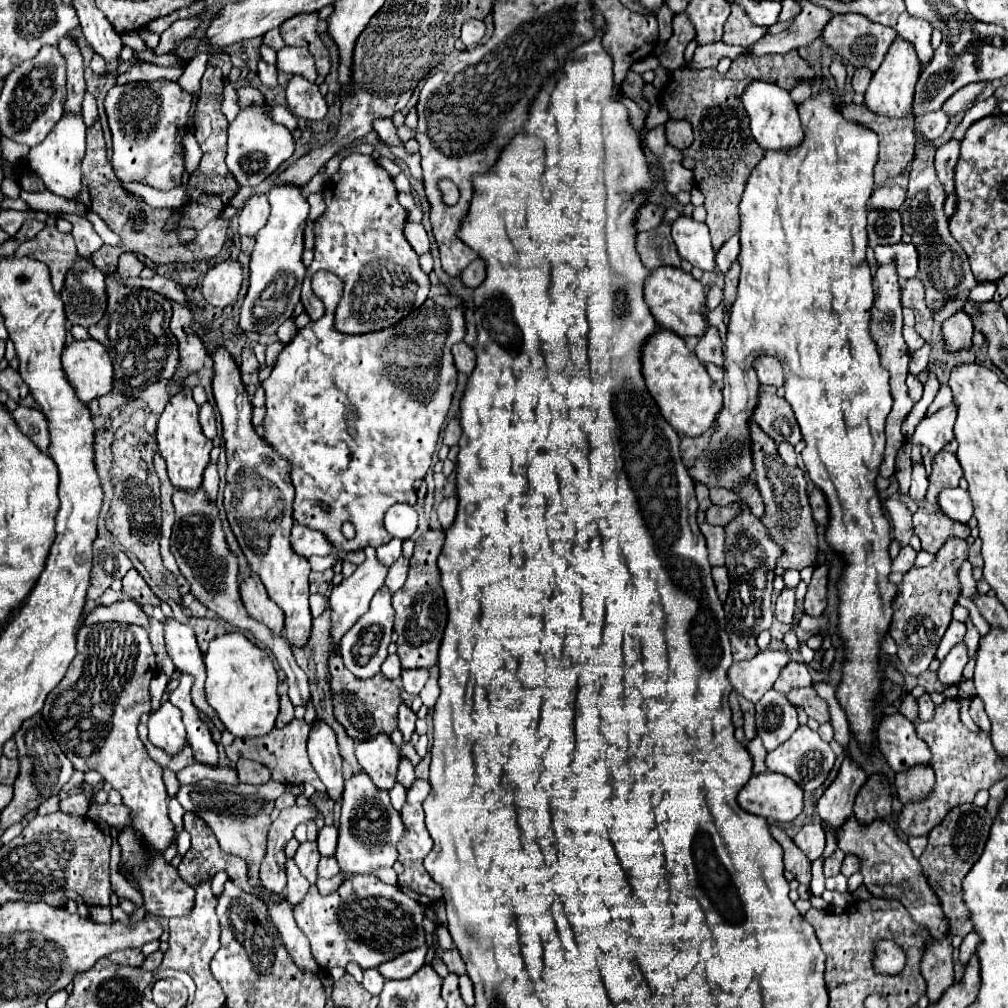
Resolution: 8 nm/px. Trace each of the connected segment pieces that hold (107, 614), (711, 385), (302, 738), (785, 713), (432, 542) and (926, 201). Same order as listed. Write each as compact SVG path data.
M121 600L111 606L97 606L85 616L85 624L99 624L99 622L125 622L149 628L145 612L133 600Z
M657 330L649 336L641 350L641 372L645 386L653 400L657 402L661 416L685 436L701 436L711 428L721 410L723 396L715 382L709 378L701 360L691 352L685 340L669 330Z
M293 720L289 722L283 730L273 728L269 734L265 734L263 738L235 738L235 742L231 746L225 748L227 756L231 762L237 762L239 758L247 758L247 760L257 760L259 764L267 766L273 780L285 784L285 786L295 786L295 784L311 784L315 788L315 792L325 794L325 786L321 784L321 780L317 778L309 758L307 758L307 750L305 750L305 742L307 742L307 734L309 734L309 724L305 720Z
M767 692L755 704L757 736L761 736L767 752L783 744L799 726L797 712L781 692Z
M427 530L415 540L407 582L399 592L393 594L393 608L397 612L395 632L399 634L397 656L401 658L401 668L431 668L437 664L443 630L447 626L447 602L445 592L441 590L441 572L437 566L437 556L443 548L443 542L443 530Z
M921 138L917 142L915 160L913 160L911 172L909 172L907 198L899 210L901 218L903 218L903 230L905 230L905 234L911 236L911 242L917 246L917 252L919 252L919 278L925 286L929 304L939 298L951 298L965 290L969 292L971 288L977 286L977 280L971 274L965 250L959 246L959 242L951 236L951 232L947 228L949 218L943 212L945 192L943 192L943 186L933 168L935 150L937 148L933 146L931 140L925 142L925 138Z

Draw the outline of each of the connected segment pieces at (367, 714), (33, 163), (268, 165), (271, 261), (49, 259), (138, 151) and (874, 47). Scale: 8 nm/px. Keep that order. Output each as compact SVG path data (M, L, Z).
M339 654L329 656L329 674L331 674L335 718L345 726L351 738L367 740L379 732L391 734L397 728L397 708L401 704L401 696L399 688L389 678L385 678L379 672L369 680L359 680L345 668Z
M63 114L61 122L49 132L45 142L33 146L27 154L27 162L33 172L37 172L45 186L63 198L75 200L81 188L81 160L85 154L85 122L83 114Z
M253 106L241 110L241 114L229 124L229 140L227 140L227 168L237 178L241 186L257 186L269 174L273 174L285 160L291 158L295 150L295 142L291 132L285 126L271 122L267 116L267 106Z
M277 184L269 190L271 216L267 226L257 232L257 246L251 254L251 276L249 290L241 308L241 328L245 332L255 330L261 334L273 334L277 328L291 318L295 306L299 304L301 284L307 272L307 266L301 260L303 254L303 230L309 218L309 202L303 196L303 186Z
M45 226L35 238L21 242L15 256L29 256L45 262L51 270L55 294L59 294L65 286L69 266L73 266L73 262L77 260L77 250L71 234L59 232L55 226Z
M169 80L141 82L135 86L115 86L107 92L105 112L113 132L113 170L119 180L143 182L159 190L181 186L185 172L181 138L187 130L187 118L193 96Z
M837 14L823 28L823 42L827 46L831 46L839 56L843 56L855 68L867 66L873 72L877 70L877 66L881 66L883 56L885 56L885 52L887 52L887 48L891 46L893 40L895 40L895 30L893 28L875 24L861 14Z

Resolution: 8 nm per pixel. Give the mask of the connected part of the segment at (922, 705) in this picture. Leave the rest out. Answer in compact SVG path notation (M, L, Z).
M925 692L921 698L917 698L917 702L919 702L919 720L931 720L933 718L933 710L935 710L931 694Z

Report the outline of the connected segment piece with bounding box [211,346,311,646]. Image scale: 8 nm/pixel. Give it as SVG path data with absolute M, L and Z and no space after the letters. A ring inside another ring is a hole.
M217 346L211 354L213 360L213 396L215 396L215 404L221 412L223 418L223 440L225 440L225 452L227 452L227 486L225 486L225 512L227 512L227 520L229 526L233 530L233 534L237 536L237 542L243 550L243 554L247 556L249 568L261 578L261 582L265 584L269 596L273 602L277 602L277 606L285 612L285 638L295 644L295 646L305 646L309 632L311 632L311 612L309 612L309 582L307 576L311 572L307 558L301 558L299 554L293 554L293 546L289 546L289 534L291 534L291 526L293 526L293 484L289 478L291 466L285 458L281 458L273 446L267 446L267 442L263 438L259 438L255 434L253 422L251 422L251 400L247 396L245 384L241 380L241 372L239 366L235 364L233 356L227 352L225 346Z

